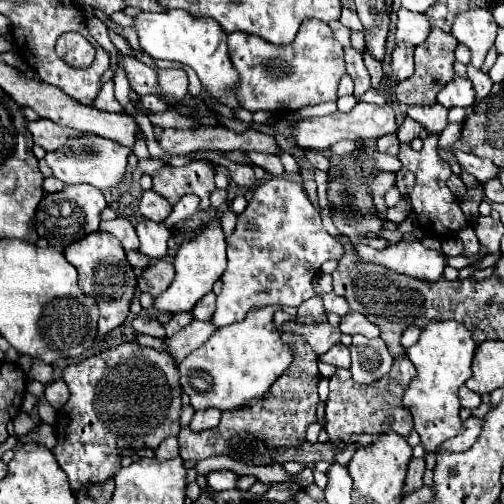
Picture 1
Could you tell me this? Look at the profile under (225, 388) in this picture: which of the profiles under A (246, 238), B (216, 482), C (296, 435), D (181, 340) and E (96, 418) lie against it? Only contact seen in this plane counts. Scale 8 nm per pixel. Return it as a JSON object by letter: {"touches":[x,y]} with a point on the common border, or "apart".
{"A":{"touches":[247,313]},"B":"apart","C":{"touches":[273,383]},"D":{"touches":[197,347]},"E":{"touches":[179,377]}}

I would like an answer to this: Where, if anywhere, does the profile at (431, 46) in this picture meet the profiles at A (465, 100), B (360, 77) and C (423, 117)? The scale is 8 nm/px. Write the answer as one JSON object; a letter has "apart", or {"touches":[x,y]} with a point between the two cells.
{"A":{"touches":[444,86]},"B":"apart","C":{"touches":[422,105]}}

